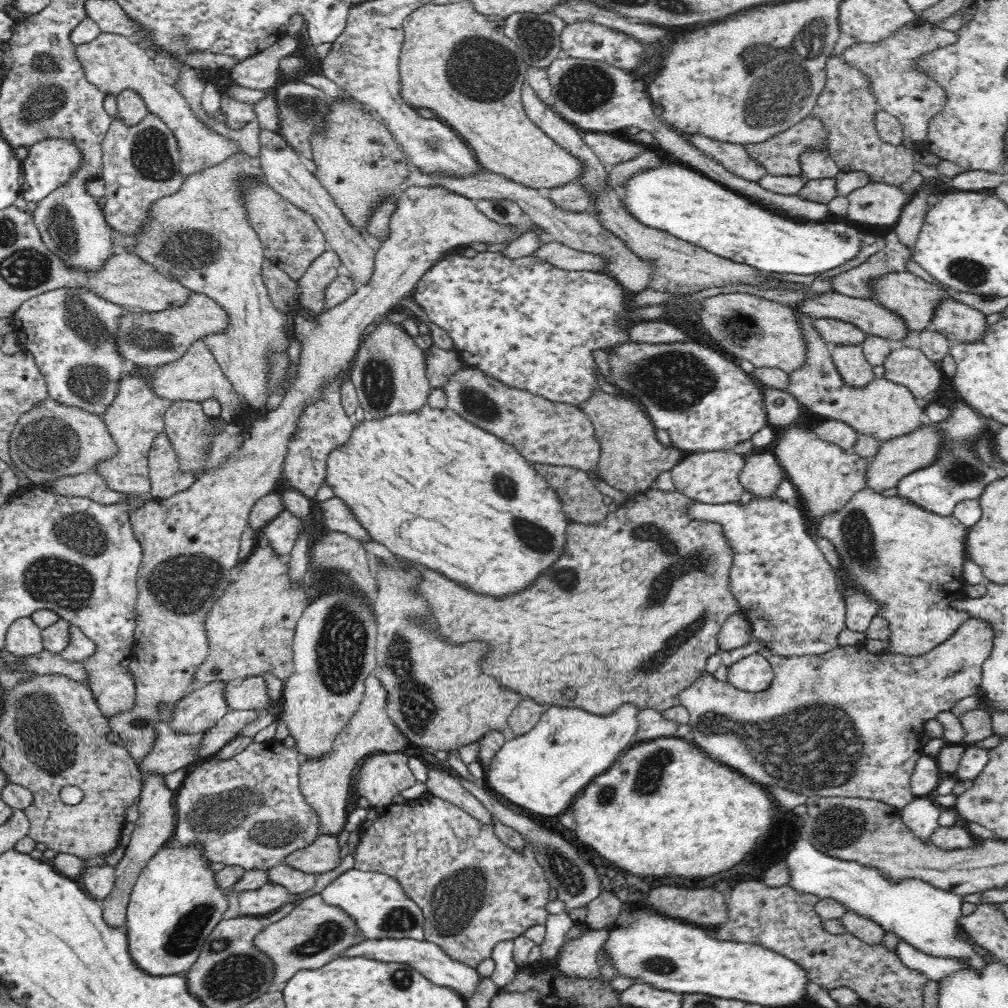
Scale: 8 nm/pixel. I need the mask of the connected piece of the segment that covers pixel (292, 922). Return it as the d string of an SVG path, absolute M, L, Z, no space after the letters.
M321 893L305 898L279 922L265 923L264 930L256 936L254 946L274 964L274 987L281 989L298 972L317 970L340 956L348 947L363 942L354 920L339 907L328 905Z

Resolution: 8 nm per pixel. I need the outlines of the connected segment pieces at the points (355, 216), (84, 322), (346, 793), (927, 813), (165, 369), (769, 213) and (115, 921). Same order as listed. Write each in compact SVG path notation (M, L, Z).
M355 99L349 102L335 100L330 104L330 112L324 118L324 123L326 132L312 136L316 161L312 170L348 217L349 223L363 231L368 224L369 212L382 197L396 192L413 167L387 125Z
M58 288L26 300L12 317L14 331L21 335L23 349L33 356L39 371L48 385L48 398L66 405L76 405L94 414L105 411L117 393L122 373L127 364L116 350L117 318L130 311L130 308L116 306L98 298L95 294L81 288Z
M374 675L368 676L366 690L363 700L358 709L354 711L347 725L339 732L335 738L332 750L328 754L316 759L306 760L299 764L299 789L304 802L316 813L318 817L319 832L322 835L337 835L344 830L348 818L348 800L350 800L350 778L358 762L362 762L368 755L379 752L402 751L402 748L410 744L406 735L392 722L390 715L386 712L387 692L383 684Z
M927 797L915 798L900 811L902 822L906 828L919 840L930 842L931 836L939 828L939 816L942 807L935 804Z
M201 339L195 340L188 350L176 360L157 367L131 367L137 376L141 376L150 387L152 394L170 401L190 400L201 402L206 398L217 398L221 402L221 414L227 421L232 422L244 407L232 381L224 373L224 369L211 353L211 349Z
M667 157L655 167L633 172L623 182L622 188L624 196L621 198L621 203L640 225L667 232L684 242L695 244L722 258L754 267L761 272L815 275L844 264L846 260L854 258L862 247L863 234L850 226L792 220Z
M142 774L142 777L144 777L144 788L142 788L137 802L140 817L134 823L134 832L130 834L130 842L124 857L113 866L115 879L112 890L101 903L104 923L112 929L126 927L126 910L132 887L149 860L152 860L152 857L156 856L156 853L165 848L167 844L173 842L172 836L177 824L174 805L176 792L168 790L164 786L162 776Z

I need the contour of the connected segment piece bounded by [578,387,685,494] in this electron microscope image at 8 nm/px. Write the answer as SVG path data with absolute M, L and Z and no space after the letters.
M593 388L590 396L578 407L593 423L602 453L599 461L600 476L611 487L626 493L649 491L650 483L663 470L671 470L685 453L676 447L664 447L656 439L656 429L644 409L621 395Z

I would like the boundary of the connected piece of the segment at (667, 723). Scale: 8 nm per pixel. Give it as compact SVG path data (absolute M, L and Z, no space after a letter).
M654 709L640 710L638 712L638 732L636 732L636 742L651 741L662 737L676 736L679 722L664 718L662 712Z

